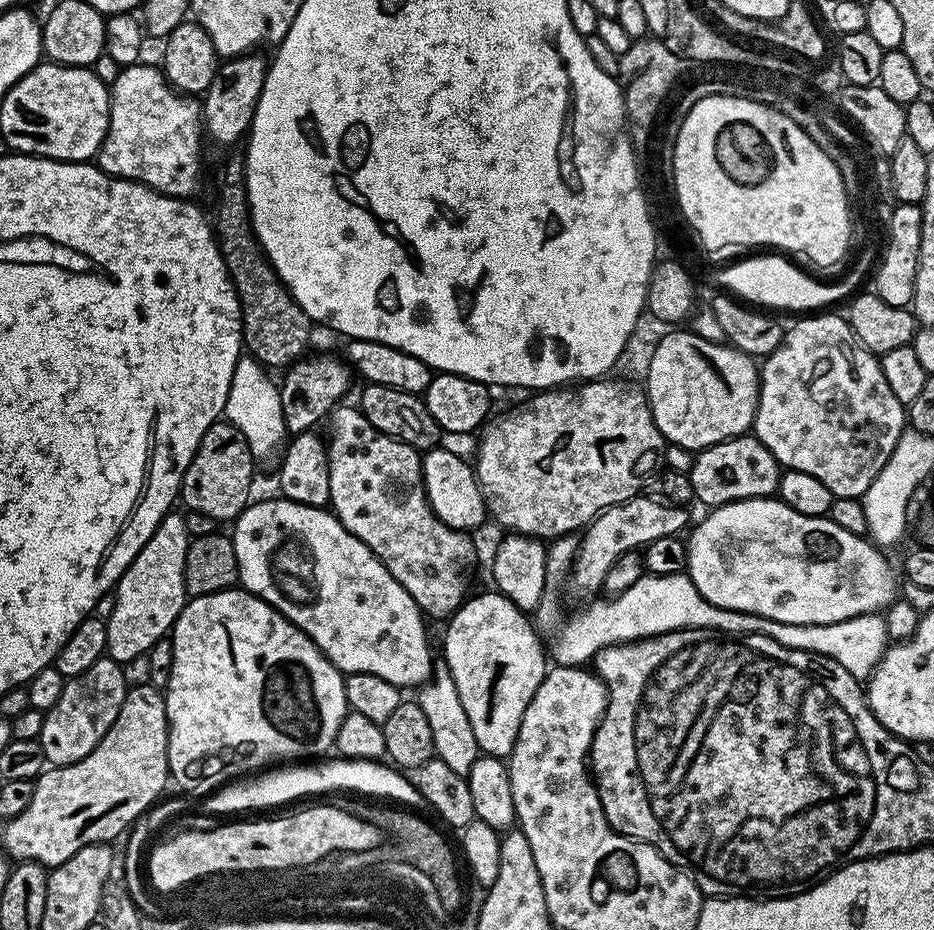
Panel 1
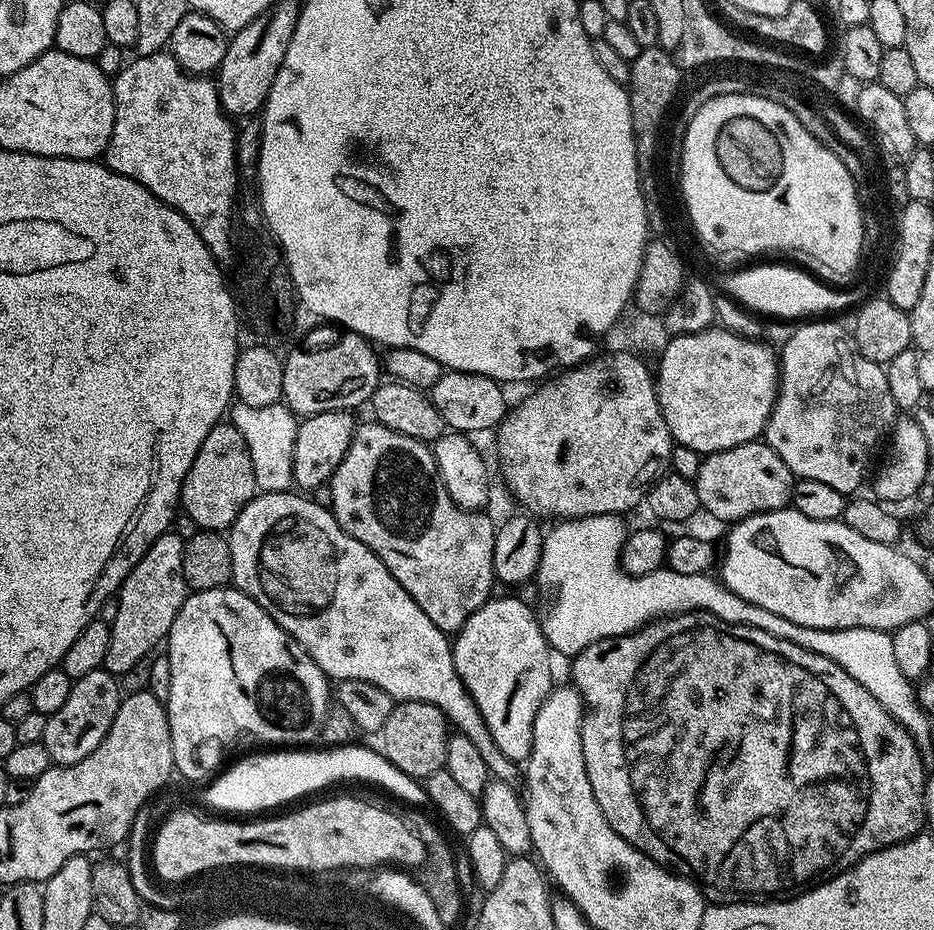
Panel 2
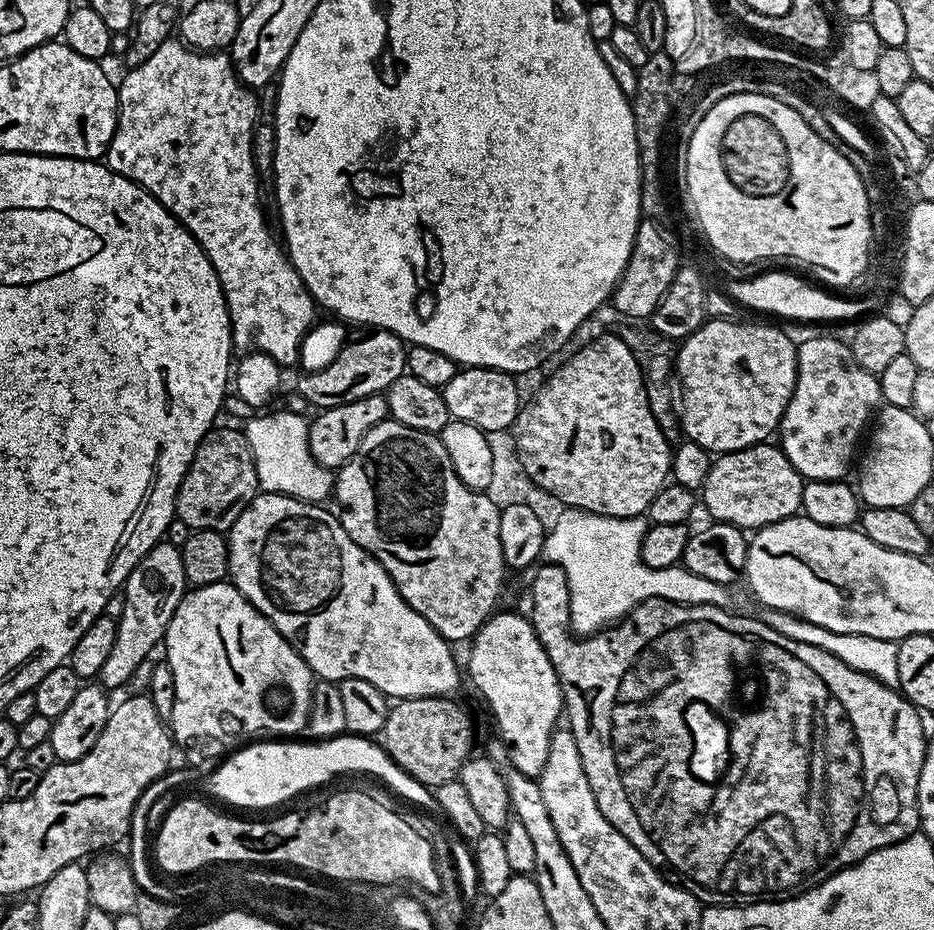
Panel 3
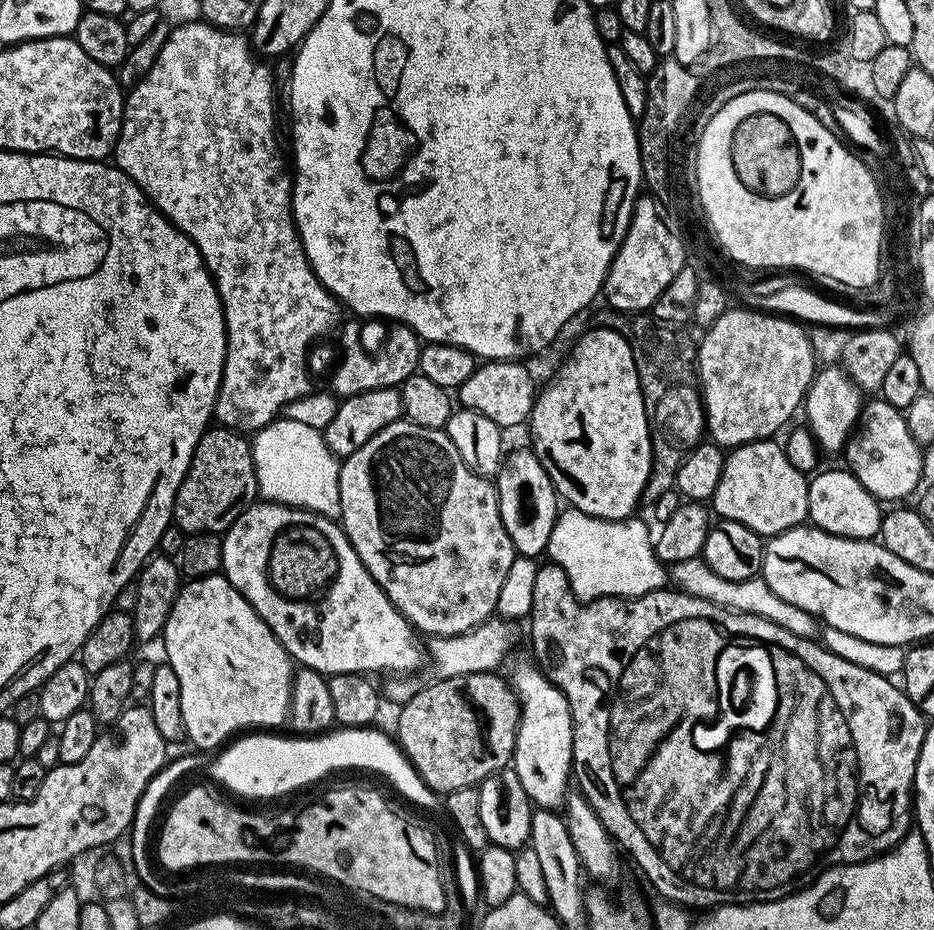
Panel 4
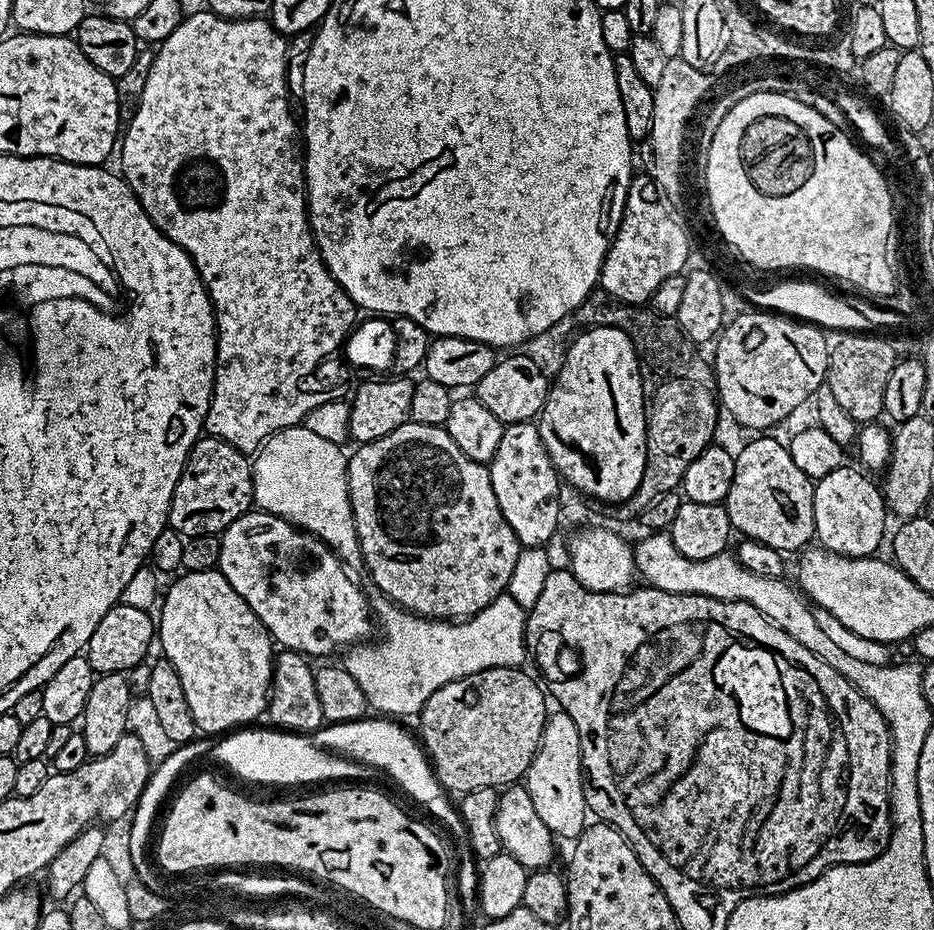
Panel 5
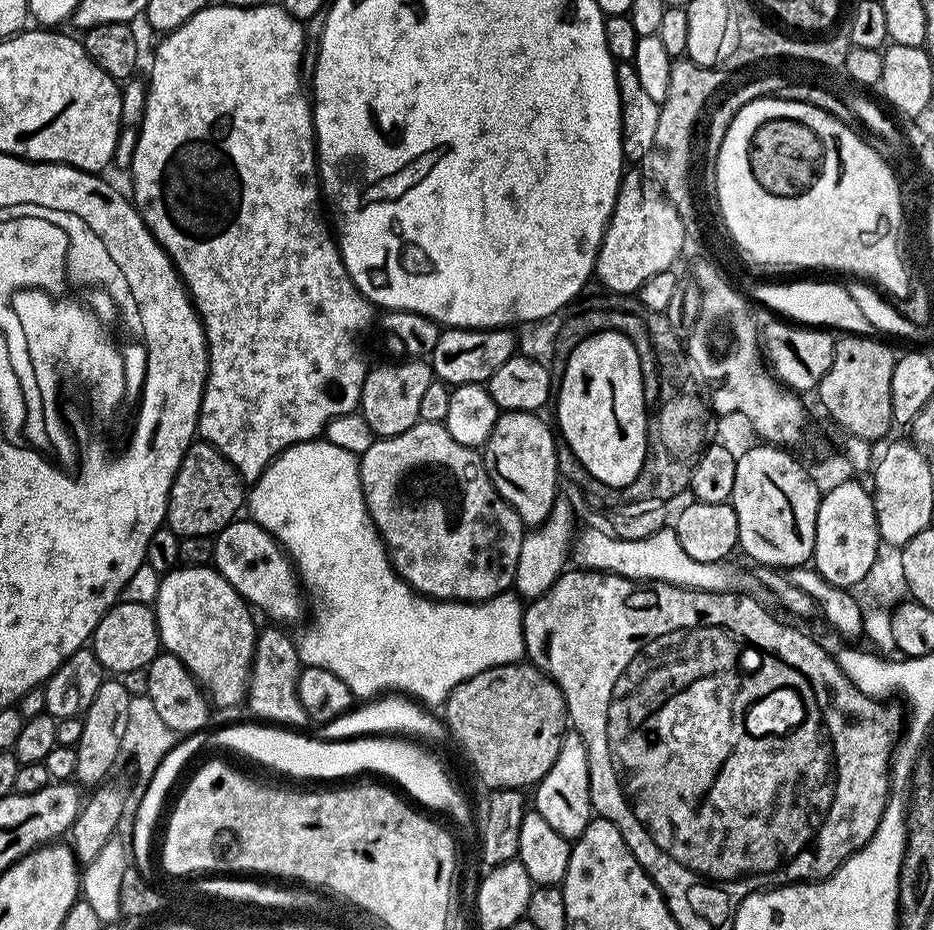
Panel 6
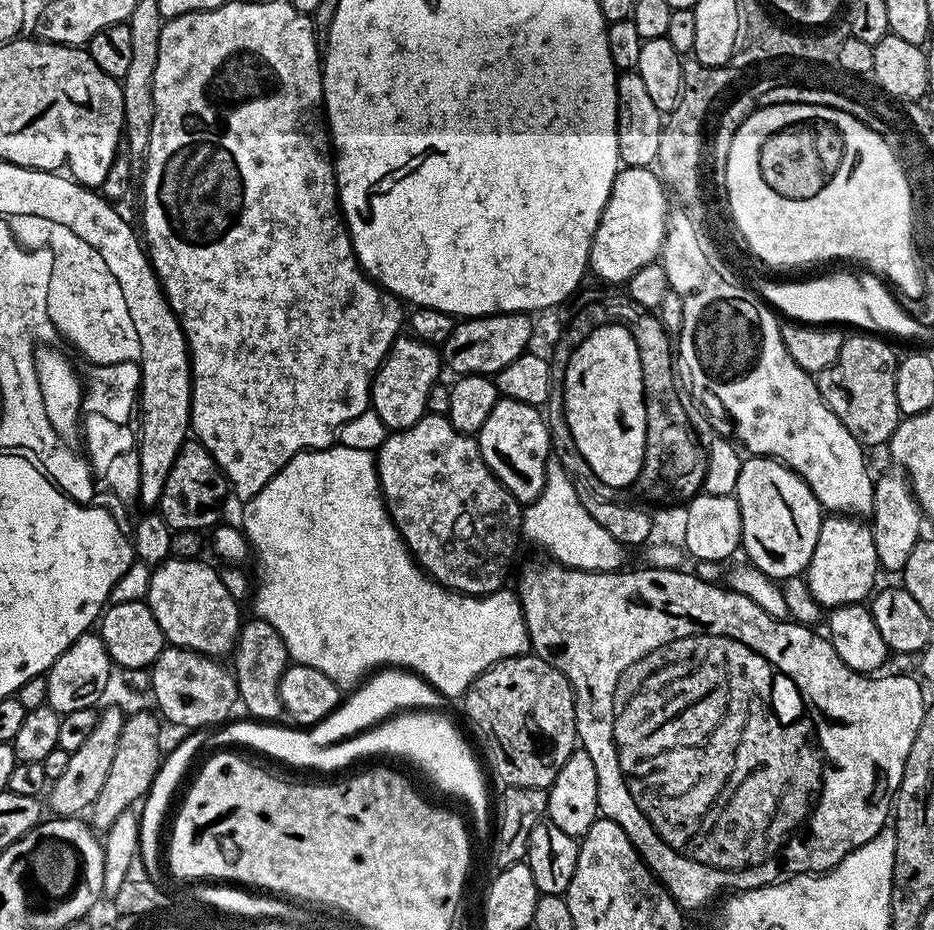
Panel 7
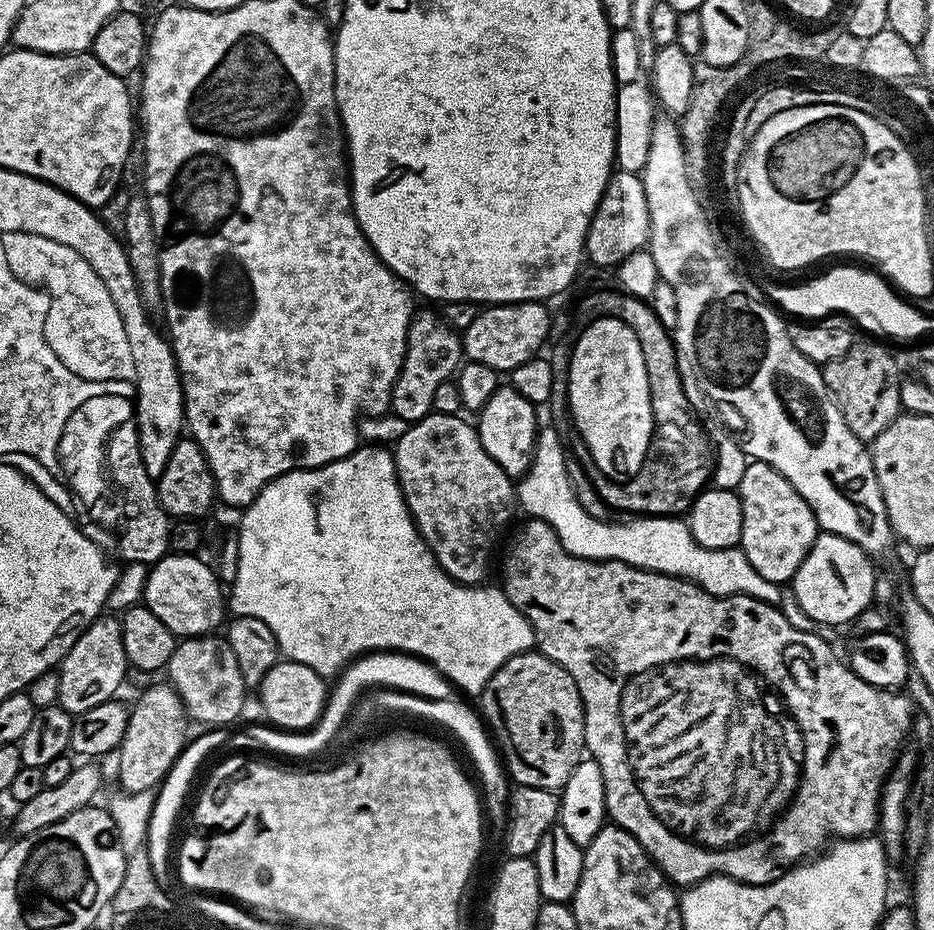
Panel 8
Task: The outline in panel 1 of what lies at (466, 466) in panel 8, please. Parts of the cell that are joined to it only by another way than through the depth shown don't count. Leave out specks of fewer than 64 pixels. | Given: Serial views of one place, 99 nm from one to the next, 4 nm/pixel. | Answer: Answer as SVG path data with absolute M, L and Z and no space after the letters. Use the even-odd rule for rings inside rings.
M337 407L331 413L331 420L332 437L329 435L326 440L331 511L347 532L358 537L384 563L392 577L416 600L425 617L447 621L469 595L468 567L476 563L473 537L467 531L446 526L434 514L424 489L424 465L417 449L370 426L359 407Z

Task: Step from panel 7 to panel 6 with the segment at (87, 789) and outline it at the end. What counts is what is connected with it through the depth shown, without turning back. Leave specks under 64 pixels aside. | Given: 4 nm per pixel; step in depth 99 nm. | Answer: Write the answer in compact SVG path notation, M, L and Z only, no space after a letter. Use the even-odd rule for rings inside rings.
M105 678L102 686L98 686L98 694L94 698L94 702L90 702L90 706L82 713L84 722L82 738L79 744L75 745L78 754L75 779L81 785L103 785L107 781L104 779L107 778L108 771L115 766L116 759L122 756L124 752L123 735L126 731L131 698L132 695L128 693L126 686L122 686L119 678Z

